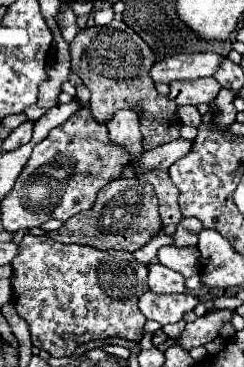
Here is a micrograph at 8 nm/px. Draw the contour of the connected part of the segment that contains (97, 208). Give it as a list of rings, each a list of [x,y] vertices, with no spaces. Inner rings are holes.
[[[117,178],[99,192],[93,208],[69,218],[59,230],[49,232],[49,238],[63,244],[81,244],[99,250],[113,248],[135,252],[145,246],[157,232],[161,232],[161,226],[163,224],[155,188],[149,182],[141,182],[139,178]]]

